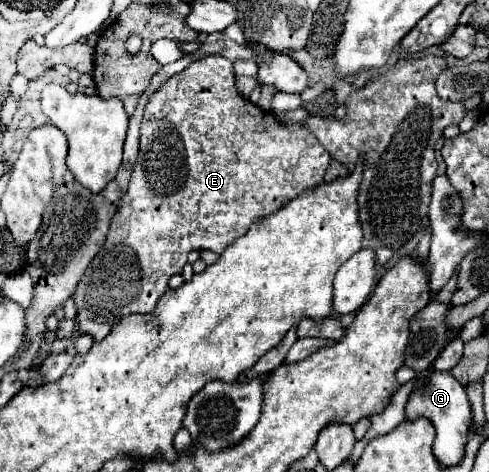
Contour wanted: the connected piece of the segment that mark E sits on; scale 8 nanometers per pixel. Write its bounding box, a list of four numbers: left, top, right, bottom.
[73,55,331,341]

